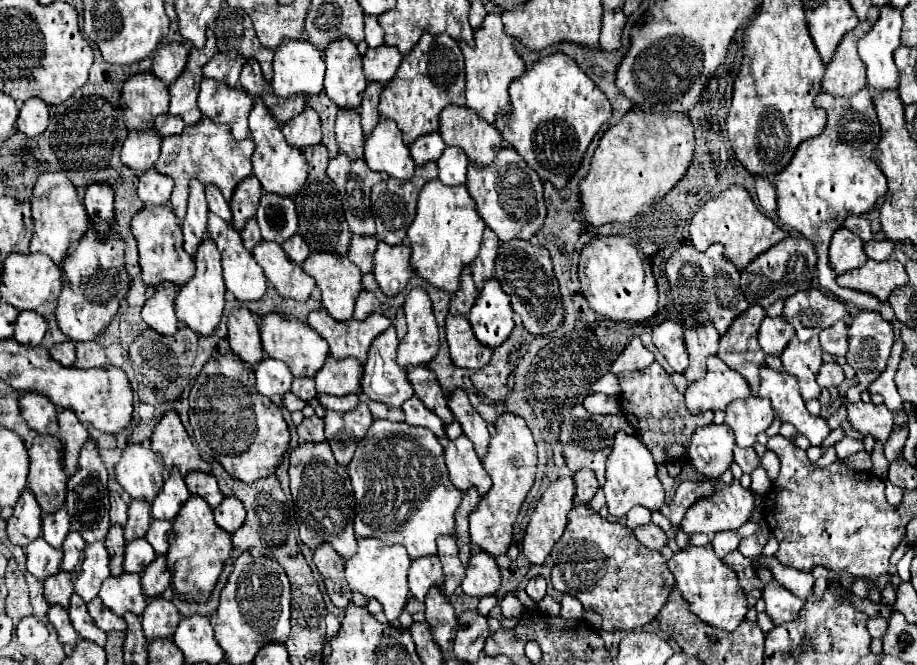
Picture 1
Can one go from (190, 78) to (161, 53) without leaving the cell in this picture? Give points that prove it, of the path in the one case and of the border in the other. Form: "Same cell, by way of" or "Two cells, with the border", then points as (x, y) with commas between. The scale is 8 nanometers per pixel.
Two cells, with the border (169, 87), (180, 77), (180, 74), (182, 74), (184, 68), (186, 67), (188, 61), (189, 46)

